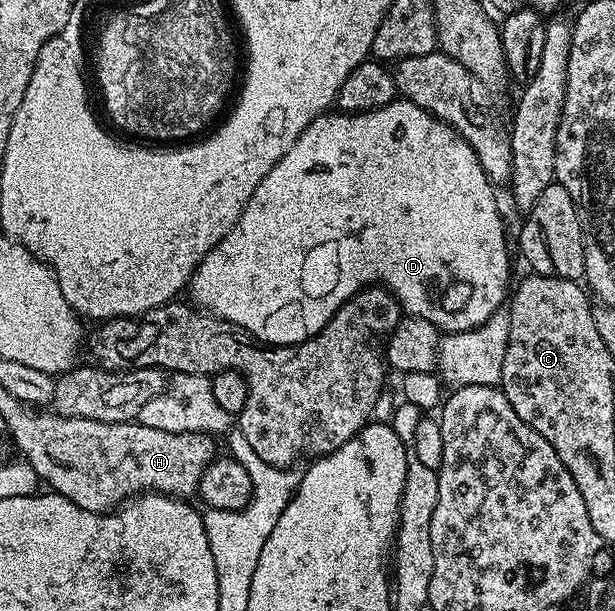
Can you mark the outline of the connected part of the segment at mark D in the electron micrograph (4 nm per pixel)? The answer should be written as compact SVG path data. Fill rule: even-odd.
M403 97L388 103L382 109L363 111L357 115L332 114L317 115L315 121L296 138L294 145L290 145L288 152L277 161L274 169L270 169L270 173L262 177L258 189L254 189L250 201L230 229L230 233L226 233L226 237L222 237L222 241L218 241L218 245L214 245L210 253L206 253L206 257L192 275L191 302L205 313L211 313L227 323L243 327L253 339L265 345L301 342L302 335L296 331L280 331L279 321L272 319L283 307L297 307L304 314L305 332L308 335L317 335L347 299L373 285L385 287L409 316L425 319L440 333L472 330L482 325L495 311L503 308L509 298L508 274L512 271L512 263L508 260L510 246L504 234L501 208L496 207L496 195L492 192L493 184L482 169L474 149L470 149L468 142L457 131L445 126L426 109L409 103Z

